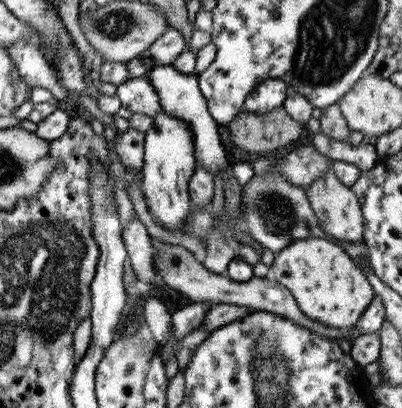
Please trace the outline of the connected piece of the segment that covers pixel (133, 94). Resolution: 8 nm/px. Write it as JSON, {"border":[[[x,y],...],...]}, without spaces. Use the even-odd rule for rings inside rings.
{"border":[[[146,76],[128,79],[117,86],[116,93],[121,106],[133,114],[147,114],[154,118],[161,110],[158,93]]]}

